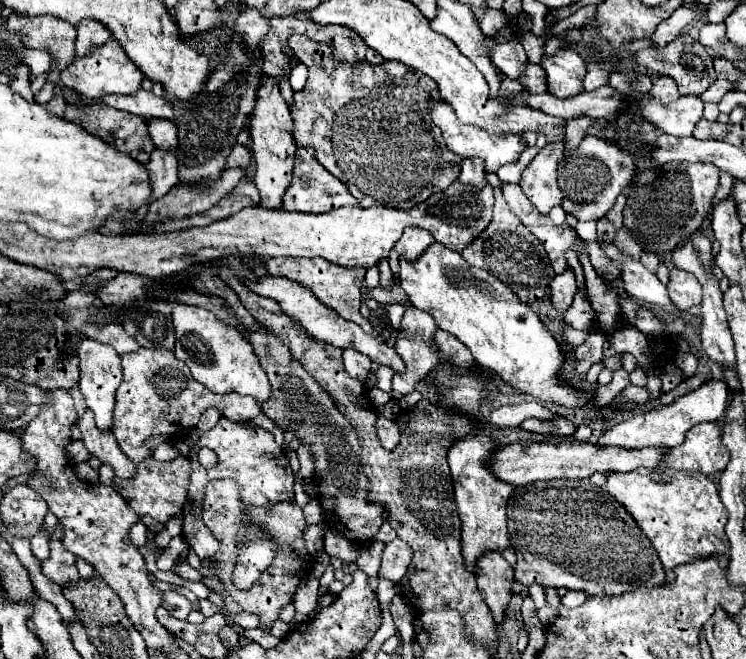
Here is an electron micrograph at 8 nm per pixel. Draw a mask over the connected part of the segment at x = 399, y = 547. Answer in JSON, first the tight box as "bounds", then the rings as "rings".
{"bounds":[378,538,412,582],"rings":[[[398,538],[388,542],[384,552],[382,552],[378,576],[392,580],[392,582],[400,582],[408,570],[410,560],[412,560],[410,554],[412,554],[412,550],[408,550],[408,546],[404,546],[404,542],[400,542]]]}

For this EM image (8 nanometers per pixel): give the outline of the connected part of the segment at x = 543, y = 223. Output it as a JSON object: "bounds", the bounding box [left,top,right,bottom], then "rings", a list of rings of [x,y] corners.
{"bounds":[502,184,578,274],"rings":[[[504,184],[502,194],[504,194],[506,202],[510,204],[510,210],[544,244],[550,264],[554,268],[554,274],[562,274],[568,268],[566,252],[574,250],[574,244],[578,240],[576,230],[568,224],[556,226],[548,216],[540,214],[532,206],[532,202],[528,202],[528,198],[524,196],[524,192],[518,184]]]}

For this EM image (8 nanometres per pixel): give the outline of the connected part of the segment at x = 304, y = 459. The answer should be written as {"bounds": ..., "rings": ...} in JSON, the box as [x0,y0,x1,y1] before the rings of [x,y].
{"bounds":[297,445,314,478],"rings":[[[300,445],[297,450],[297,456],[300,463],[301,478],[312,478],[314,476],[314,462],[311,459],[310,450],[307,446]]]}

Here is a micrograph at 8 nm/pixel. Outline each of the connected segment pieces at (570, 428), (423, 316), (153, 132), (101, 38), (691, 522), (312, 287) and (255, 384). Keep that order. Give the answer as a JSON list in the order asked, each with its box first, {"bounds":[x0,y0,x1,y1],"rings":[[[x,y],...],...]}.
[{"bounds":[520,418,576,436],"rings":[[[554,418],[554,420],[524,420],[520,424],[522,430],[540,432],[540,434],[554,434],[554,436],[572,436],[576,426],[568,418]]]},{"bounds":[394,308,438,394],"rings":[[[408,308],[402,318],[402,326],[396,338],[396,352],[406,362],[406,372],[394,376],[394,392],[410,394],[416,384],[434,368],[438,366],[438,354],[434,354],[430,342],[434,340],[436,324],[432,316],[418,308]]]},{"bounds":[148,118,178,152],"rings":[[[152,118],[152,120],[148,120],[148,130],[150,130],[150,136],[152,136],[156,148],[170,150],[170,152],[176,150],[178,138],[176,138],[174,122],[164,122],[160,118]]]},{"bounds":[76,18,110,56],"rings":[[[86,18],[78,24],[78,36],[76,36],[76,56],[84,56],[92,46],[102,46],[110,38],[108,28],[102,26],[102,22]]]},{"bounds":[606,468,730,582],"rings":[[[640,468],[626,474],[608,474],[606,490],[630,510],[636,524],[650,538],[664,562],[668,582],[675,580],[674,568],[680,564],[688,564],[698,558],[730,558],[730,542],[724,532],[728,512],[718,496],[716,484],[708,476],[676,470],[658,474],[654,470]]]},{"bounds":[266,258,376,336],"rings":[[[268,258],[266,260],[266,268],[272,276],[282,276],[288,278],[292,282],[298,282],[302,286],[306,286],[316,298],[320,298],[320,302],[328,308],[332,308],[338,316],[360,324],[368,334],[376,336],[376,330],[372,328],[372,324],[362,318],[360,314],[360,284],[364,280],[364,272],[366,268],[362,266],[336,266],[332,262],[324,262],[322,258]]]},{"bounds":[172,304,272,404],"rings":[[[176,304],[172,320],[176,332],[174,356],[186,362],[196,382],[202,382],[210,392],[218,392],[218,394],[238,392],[238,394],[254,396],[258,404],[264,404],[272,396],[268,376],[262,370],[252,344],[238,328],[226,324],[224,320],[218,320],[206,308],[188,306],[188,304]]]}]

